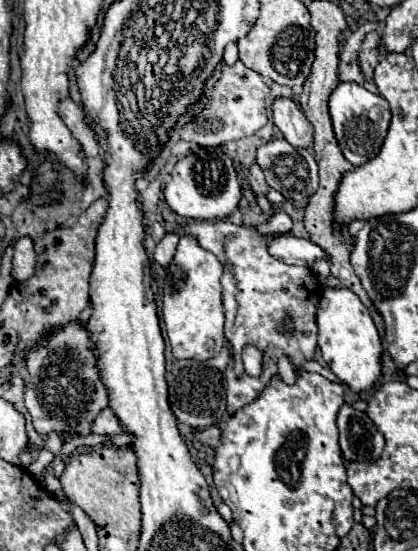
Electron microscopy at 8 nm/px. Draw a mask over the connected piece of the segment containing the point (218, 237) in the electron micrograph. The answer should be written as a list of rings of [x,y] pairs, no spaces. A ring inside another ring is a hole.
[[[201,221],[183,225],[183,229],[197,237],[199,245],[215,253],[217,259],[227,267],[221,283],[225,305],[225,339],[231,347],[231,359],[225,371],[227,417],[233,417],[243,405],[253,403],[269,385],[269,379],[277,375],[279,357],[289,357],[297,375],[301,373],[303,363],[315,357],[315,311],[321,299],[321,285],[309,267],[287,265],[269,255],[269,241],[277,235],[261,235],[255,227],[235,225],[231,221]],[[233,341],[257,341],[257,347],[265,351],[265,367],[261,377],[253,379],[245,373],[241,353],[231,345]]]

